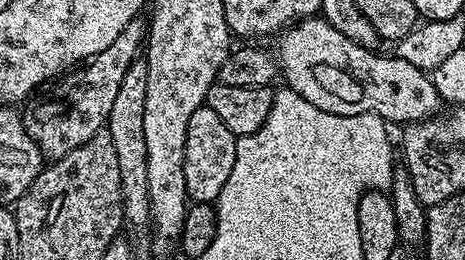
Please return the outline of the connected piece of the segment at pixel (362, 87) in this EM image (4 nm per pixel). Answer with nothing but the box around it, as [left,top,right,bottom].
[275,17,442,125]

